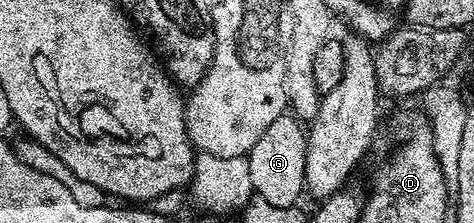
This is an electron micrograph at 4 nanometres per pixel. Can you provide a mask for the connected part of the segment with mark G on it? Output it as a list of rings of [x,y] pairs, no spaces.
[[[292,113],[275,117],[271,125],[255,141],[247,156],[250,163],[251,185],[255,195],[263,197],[268,204],[291,207],[302,194],[306,194],[305,166],[307,165],[307,149],[309,140],[302,120]]]

